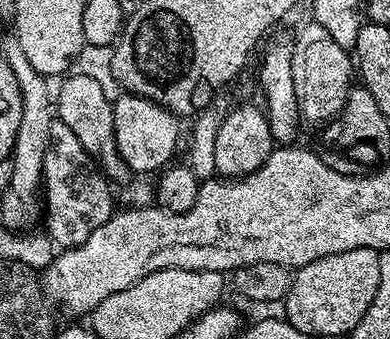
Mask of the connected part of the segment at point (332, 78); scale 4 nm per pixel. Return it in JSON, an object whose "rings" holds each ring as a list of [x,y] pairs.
{"rings":[[[312,21],[292,40],[291,53],[291,85],[295,85],[295,97],[299,101],[299,113],[306,124],[328,124],[343,109],[349,96],[350,73],[355,63],[350,52],[336,44],[331,33],[323,29],[323,25]]]}

